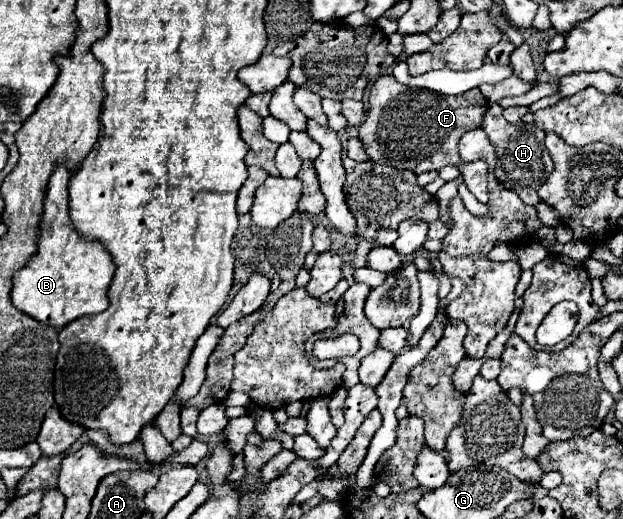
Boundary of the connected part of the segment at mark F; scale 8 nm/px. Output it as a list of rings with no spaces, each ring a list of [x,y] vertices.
[[[392,74],[380,76],[370,90],[366,120],[358,128],[358,138],[364,144],[368,158],[378,164],[412,170],[416,174],[440,170],[452,164],[460,170],[468,190],[478,198],[478,202],[486,204],[488,164],[484,160],[464,162],[458,156],[460,136],[472,128],[478,128],[482,124],[484,112],[488,110],[488,100],[480,92],[472,92],[478,90],[470,90],[460,96],[440,96],[440,92],[404,86]]]

